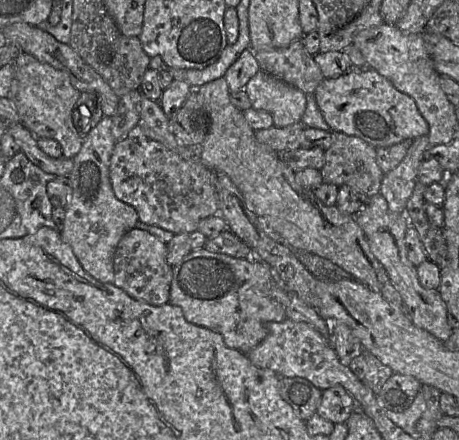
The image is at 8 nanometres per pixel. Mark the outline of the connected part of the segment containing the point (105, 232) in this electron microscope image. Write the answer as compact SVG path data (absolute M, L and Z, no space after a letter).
M103 116L102 120L92 128L83 138L80 151L73 158L73 169L68 175L71 183L71 194L65 207L65 219L60 236L63 242L69 244L83 269L96 280L102 283L114 283L114 254L121 238L131 229L136 227L139 220L137 211L116 198L112 189L109 166L111 155L115 146L112 135L112 120Z

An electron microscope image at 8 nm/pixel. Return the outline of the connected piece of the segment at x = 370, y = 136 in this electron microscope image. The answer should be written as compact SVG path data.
M353 68L337 78L324 78L313 94L317 107L333 132L359 137L376 148L392 146L428 133L429 125L412 97L399 91L372 68Z

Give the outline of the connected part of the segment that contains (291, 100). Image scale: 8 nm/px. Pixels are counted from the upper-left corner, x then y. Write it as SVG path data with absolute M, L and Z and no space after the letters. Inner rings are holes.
M261 70L248 81L244 90L252 107L268 112L275 127L301 122L307 103L301 90Z

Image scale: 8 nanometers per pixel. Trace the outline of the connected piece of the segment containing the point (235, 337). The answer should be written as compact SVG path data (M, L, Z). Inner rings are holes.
M202 248L190 251L173 267L168 303L179 306L188 322L218 332L222 335L226 346L246 355L266 336L267 323L281 322L287 318L286 306L290 295L295 294L279 286L273 277L273 270L264 261L254 256L242 259L233 258Z

